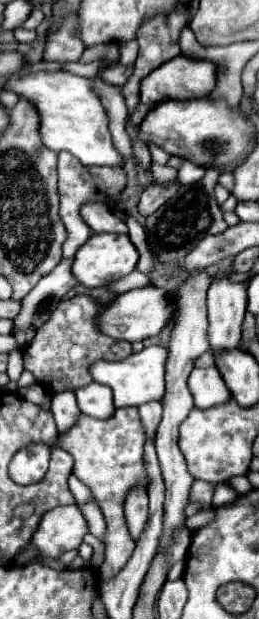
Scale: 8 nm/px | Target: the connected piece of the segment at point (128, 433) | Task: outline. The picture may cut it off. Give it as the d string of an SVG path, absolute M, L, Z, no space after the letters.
M118 408L106 420L80 414L76 424L68 432L60 432L56 436L56 446L68 450L74 456L74 474L92 490L106 518L106 560L98 570L100 582L112 580L134 552L134 540L126 532L126 520L122 508L128 490L134 488L138 482L146 484L146 472L142 460L144 440L146 436L136 408Z

